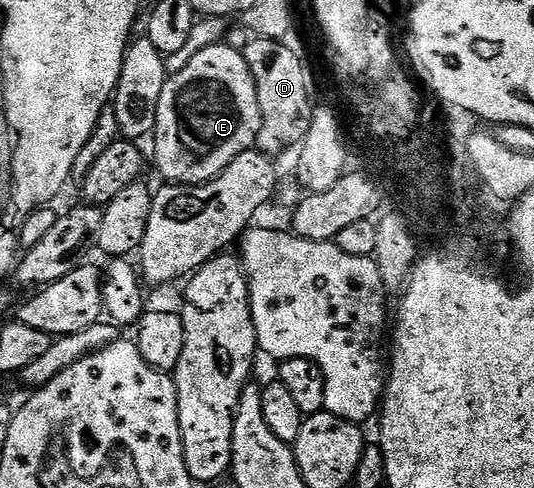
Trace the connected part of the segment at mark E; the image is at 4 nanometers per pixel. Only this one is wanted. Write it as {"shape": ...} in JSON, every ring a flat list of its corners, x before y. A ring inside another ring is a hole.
{"shape":[[208,46,205,50,200,50,176,75,174,73,167,79,165,87,162,89,161,100,158,101,157,122,154,131,156,138,156,166,160,169,163,181,177,186,201,186,204,182,212,182,229,166,242,152,253,149,256,146,256,137,262,128,262,108,258,108,258,92,254,84,254,76,246,64,243,53,232,46]]}

